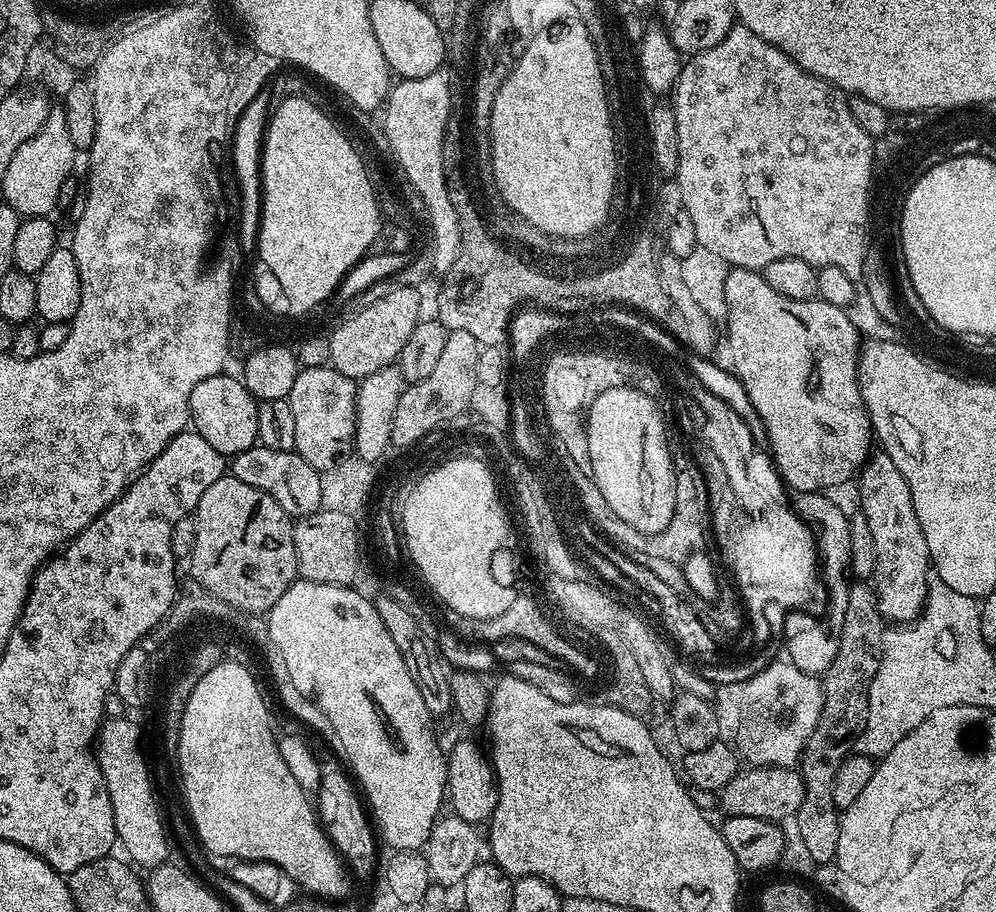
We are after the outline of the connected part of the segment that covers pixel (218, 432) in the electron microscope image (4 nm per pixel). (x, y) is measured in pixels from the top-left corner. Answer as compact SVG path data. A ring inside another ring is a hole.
M221 374L214 378L206 378L206 382L198 382L194 386L194 394L190 394L190 413L191 427L214 450L218 450L225 458L236 456L239 452L245 452L248 448L257 447L258 441L258 403L256 397L250 394L250 390L244 385L243 379L236 380L229 374Z

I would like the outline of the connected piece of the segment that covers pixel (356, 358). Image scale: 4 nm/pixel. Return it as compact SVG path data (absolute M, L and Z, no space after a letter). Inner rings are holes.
M390 287L385 296L380 296L377 300L369 302L365 308L357 310L353 316L348 316L336 329L333 330L332 336L327 337L330 346L330 364L331 367L337 368L346 378L357 382L366 379L374 370L382 370L386 366L396 364L402 354L402 346L406 346L406 338L410 338L410 330L422 319L420 312L420 296L416 288L399 288Z

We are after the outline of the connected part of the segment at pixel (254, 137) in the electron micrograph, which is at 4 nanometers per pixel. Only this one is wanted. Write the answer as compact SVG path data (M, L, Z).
M259 92L246 106L246 110L238 118L236 129L232 135L230 163L236 173L236 186L240 189L240 223L236 226L236 237L240 243L241 253L255 253L260 239L260 214L262 211L262 157L264 155L264 137L270 119L269 93Z

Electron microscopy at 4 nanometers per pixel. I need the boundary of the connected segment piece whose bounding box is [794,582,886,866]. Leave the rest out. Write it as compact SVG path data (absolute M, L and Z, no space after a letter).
M868 582L853 583L848 590L838 654L822 676L822 714L798 765L799 774L804 779L804 797L794 819L810 855L820 858L820 866L832 862L837 849L841 813L834 806L832 797L834 774L838 774L838 766L842 766L844 759L853 751L856 737L864 732L868 717L868 691L882 662L885 631L886 621L876 601L875 587Z

